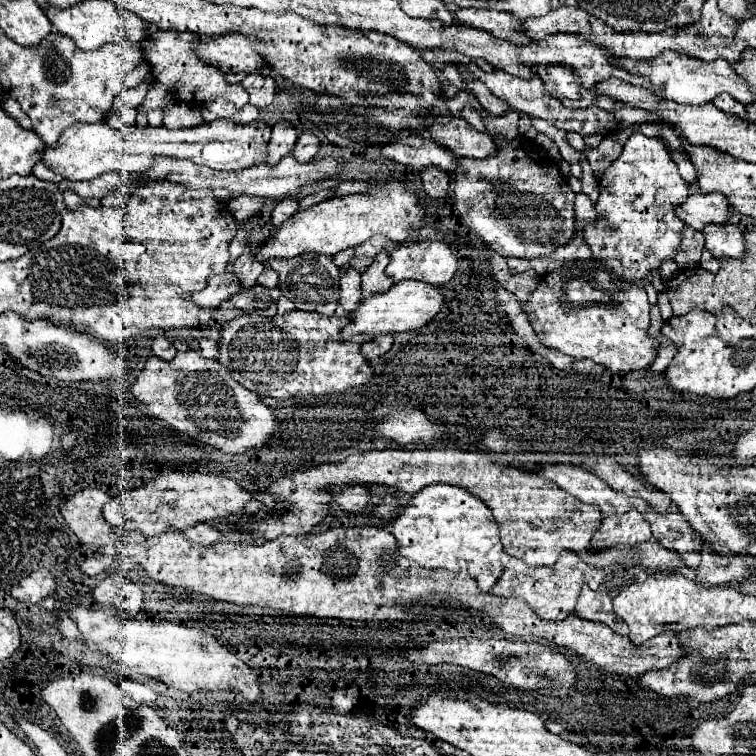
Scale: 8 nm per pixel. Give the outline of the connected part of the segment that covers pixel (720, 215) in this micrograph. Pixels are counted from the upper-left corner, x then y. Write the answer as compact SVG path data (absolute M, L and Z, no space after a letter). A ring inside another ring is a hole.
M692 192L676 212L688 226L702 230L706 224L726 224L732 210L726 206L726 198L722 198L722 194Z

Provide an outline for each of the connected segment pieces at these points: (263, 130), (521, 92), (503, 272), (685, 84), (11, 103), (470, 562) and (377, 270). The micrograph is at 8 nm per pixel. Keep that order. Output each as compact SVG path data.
M214 120L188 130L170 130L166 126L132 126L130 130L114 130L106 122L86 124L76 122L62 134L58 148L44 150L44 162L50 170L62 174L70 182L84 182L98 178L104 172L140 174L152 168L156 158L190 160L212 170L242 170L264 162L268 154L272 128L264 122L234 124L230 120Z
M424 50L422 52L422 58L432 64L434 68L440 68L442 64L450 62L450 64L466 64L466 68L472 72L474 78L482 80L486 84L486 88L502 98L508 106L512 106L514 110L522 112L522 114L530 114L530 116L538 116L566 132L578 132L582 136L590 136L590 134L602 134L602 136L608 136L612 132L618 130L618 122L614 122L614 114L606 114L606 110L598 110L598 108L590 108L590 110L574 110L574 108L566 108L562 102L558 102L556 98L550 98L544 90L544 82L540 78L530 78L530 80L524 80L524 78L518 78L518 76L512 76L504 70L494 70L494 72L482 72L470 58L458 54L458 52L452 52L452 50Z
M486 252L486 258L490 260L490 268L494 270L494 278L508 290L512 292L520 304L524 306L528 302L528 296L536 290L536 284L540 280L540 276L536 274L536 270L528 270L522 274L512 274L512 270L508 268L506 260L500 254L494 252Z
M664 50L652 60L636 60L636 58L622 58L622 66L626 72L634 76L642 76L650 80L652 90L656 96L678 102L678 104L706 104L712 102L718 94L726 92L732 98L736 98L742 104L754 102L754 96L750 94L746 82L736 76L736 72L730 68L730 64L722 58L714 62L704 62L700 58L692 58L688 54L680 54L674 50Z
M8 97L4 100L4 103L2 101L1 107L8 115L12 116L12 118L14 118L20 126L27 130L32 130L31 119L26 115L26 113L24 113L16 100Z
M430 484L422 492L418 492L412 502L404 508L404 512L398 516L396 522L390 524L390 532L394 534L398 546L404 548L402 556L416 560L422 568L446 568L456 574L466 572L474 580L478 580L478 586L482 592L488 592L502 574L502 542L500 542L500 530L498 522L494 522L492 510L482 502L480 498L474 498L468 490L462 490L460 486L450 484Z
M380 252L374 262L366 268L366 272L362 274L362 294L376 294L376 292L384 292L388 290L394 282L390 282L390 276L384 272L386 266L390 262L390 254L388 252Z

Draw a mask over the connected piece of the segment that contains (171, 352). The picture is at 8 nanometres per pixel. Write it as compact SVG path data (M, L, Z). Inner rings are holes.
M156 336L154 340L152 340L152 354L154 356L158 356L158 358L162 358L162 360L172 360L174 356L176 356L176 348L172 346L172 342L168 340L168 338L164 338L164 336Z

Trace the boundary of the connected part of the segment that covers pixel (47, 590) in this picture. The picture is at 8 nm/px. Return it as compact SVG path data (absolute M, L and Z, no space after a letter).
M40 568L40 570L34 570L32 574L28 574L26 578L22 578L18 582L18 586L12 586L12 596L22 602L38 604L42 598L46 598L54 590L56 590L54 578L48 576L48 572Z

